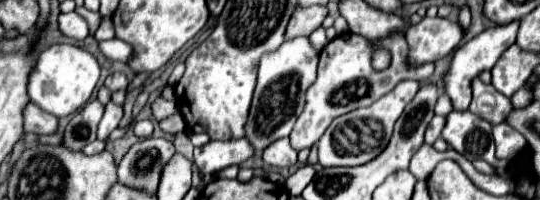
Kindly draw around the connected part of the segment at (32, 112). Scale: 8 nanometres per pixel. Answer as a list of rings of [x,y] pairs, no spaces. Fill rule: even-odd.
[[[27,103],[23,109],[23,129],[27,133],[37,133],[37,135],[49,135],[57,127],[57,119],[43,109],[39,109],[35,103]]]

